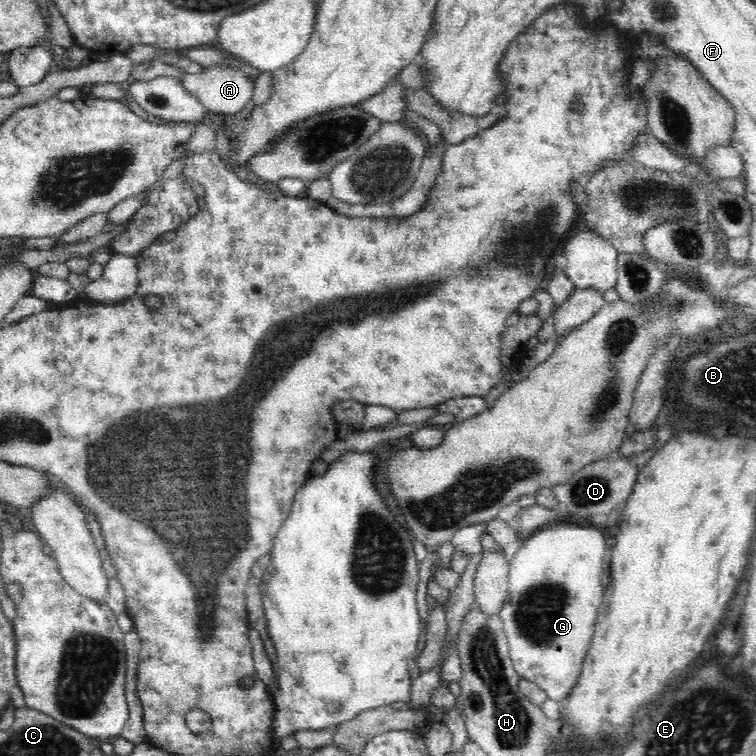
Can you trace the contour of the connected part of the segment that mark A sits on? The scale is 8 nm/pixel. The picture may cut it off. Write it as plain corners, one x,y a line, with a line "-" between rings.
223,61
216,62
212,66
200,66
192,72
186,72
181,81
185,89
200,100
206,108
228,115
240,112
252,100
256,86
256,78

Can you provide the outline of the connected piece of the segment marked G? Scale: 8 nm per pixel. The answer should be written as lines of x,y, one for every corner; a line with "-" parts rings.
564,518
562,521
547,525
542,530
522,540
517,553
509,565
508,600
499,612
499,617
502,619
508,639
509,654
516,673
521,678
540,685
540,688
552,700
562,700
573,686
576,686
580,677
588,648
590,648
590,640
592,640
592,632
594,632
594,624
596,624
596,614
598,614
598,608
600,608
602,596
604,596
604,588
602,588
600,578
602,576
602,558
604,558
606,553
606,538
604,538
602,530
596,529
589,524
584,525
580,520

